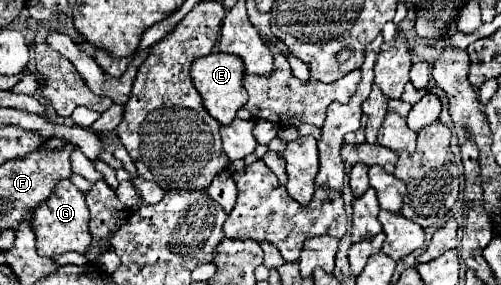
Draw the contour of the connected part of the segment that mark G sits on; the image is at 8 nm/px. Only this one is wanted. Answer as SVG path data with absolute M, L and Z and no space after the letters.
M70 181L58 183L58 187L50 195L50 199L46 203L42 203L34 211L32 231L36 233L38 255L42 255L42 257L54 257L54 255L68 253L68 251L86 253L88 247L90 247L90 243L92 243L90 233L88 233L88 219L90 219L90 215L86 211L84 193L80 189L76 189Z

